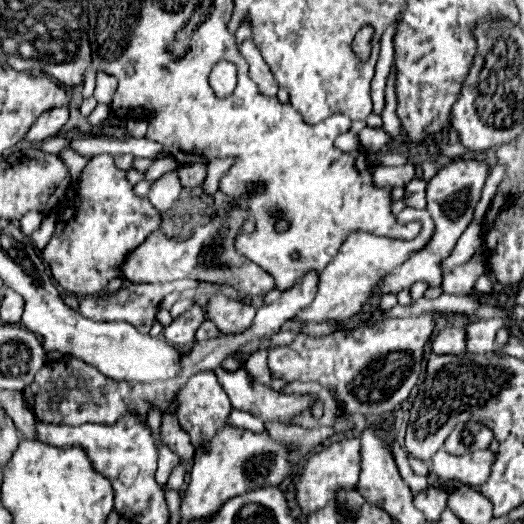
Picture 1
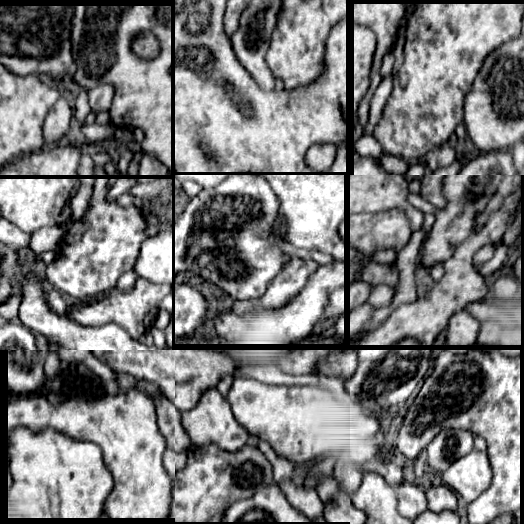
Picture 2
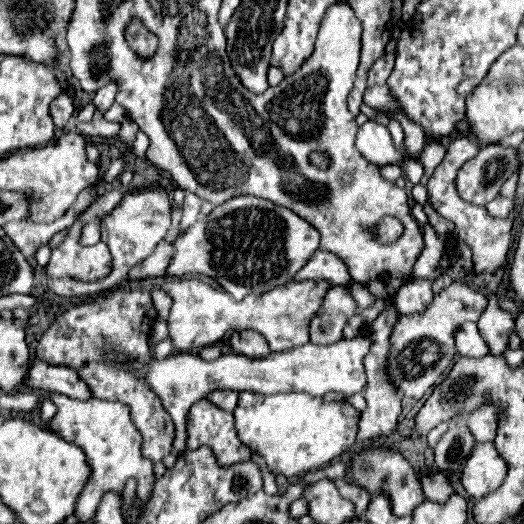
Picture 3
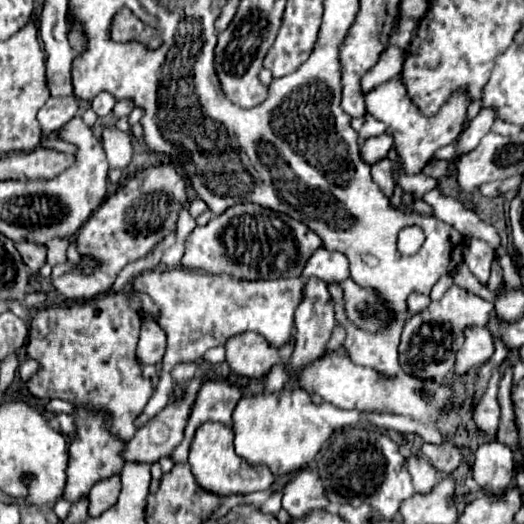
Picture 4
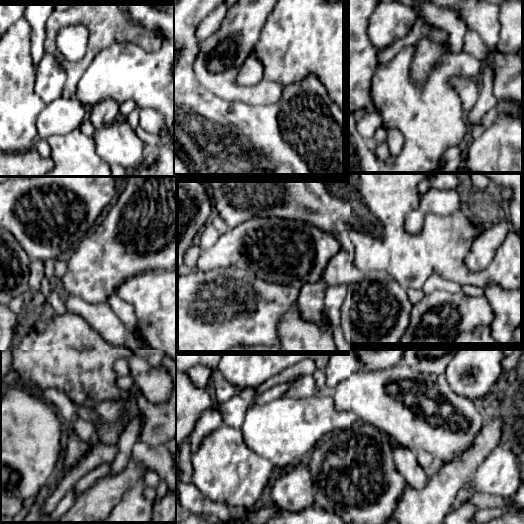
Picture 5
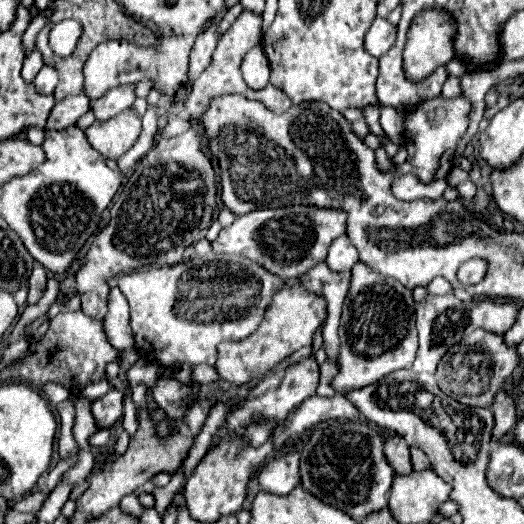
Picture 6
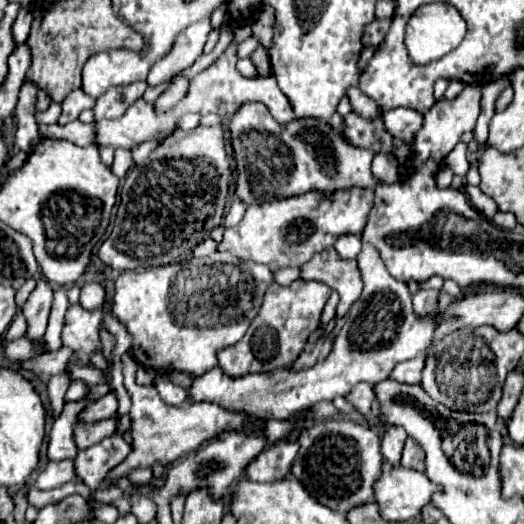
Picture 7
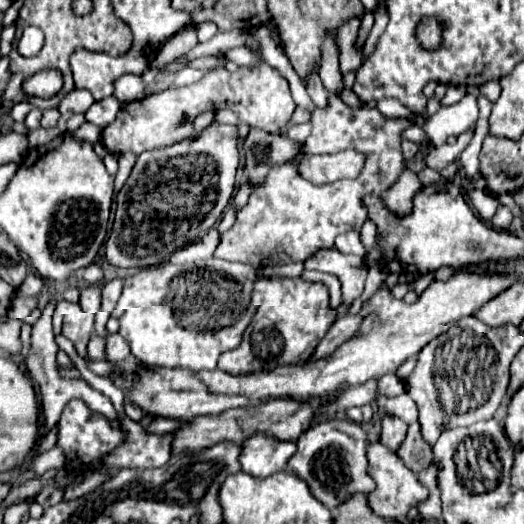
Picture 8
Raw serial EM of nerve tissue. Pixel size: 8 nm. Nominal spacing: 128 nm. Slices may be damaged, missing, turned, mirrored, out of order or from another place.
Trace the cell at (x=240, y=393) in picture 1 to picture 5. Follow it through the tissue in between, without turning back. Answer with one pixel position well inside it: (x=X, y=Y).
(x=284, y=430)

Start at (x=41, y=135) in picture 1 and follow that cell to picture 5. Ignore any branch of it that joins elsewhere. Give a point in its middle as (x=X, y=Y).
(x=63, y=117)

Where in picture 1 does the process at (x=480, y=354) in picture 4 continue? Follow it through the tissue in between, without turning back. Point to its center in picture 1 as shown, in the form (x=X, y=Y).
(x=450, y=341)

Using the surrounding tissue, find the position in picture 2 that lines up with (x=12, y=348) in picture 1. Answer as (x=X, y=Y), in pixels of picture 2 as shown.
(x=12, y=347)

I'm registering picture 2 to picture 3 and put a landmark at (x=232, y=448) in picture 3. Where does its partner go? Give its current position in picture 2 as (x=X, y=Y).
(x=232, y=447)

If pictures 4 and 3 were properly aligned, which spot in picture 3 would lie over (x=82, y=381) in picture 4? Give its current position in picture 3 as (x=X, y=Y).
(x=80, y=384)

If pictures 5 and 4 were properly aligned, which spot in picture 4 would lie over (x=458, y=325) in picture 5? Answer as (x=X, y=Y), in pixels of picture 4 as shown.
(x=463, y=329)

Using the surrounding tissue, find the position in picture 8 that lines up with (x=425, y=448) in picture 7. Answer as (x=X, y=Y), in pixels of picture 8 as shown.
(x=430, y=448)

